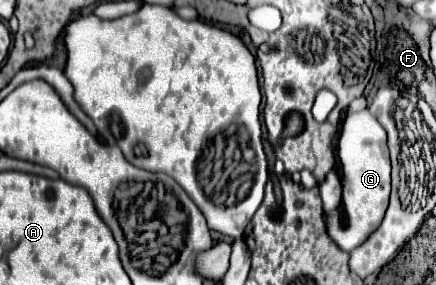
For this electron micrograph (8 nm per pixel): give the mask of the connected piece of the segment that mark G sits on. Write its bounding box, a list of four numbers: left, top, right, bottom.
[327,110,391,252]

